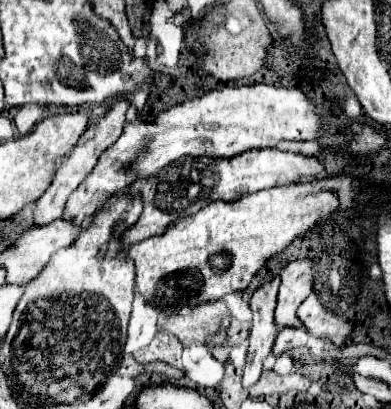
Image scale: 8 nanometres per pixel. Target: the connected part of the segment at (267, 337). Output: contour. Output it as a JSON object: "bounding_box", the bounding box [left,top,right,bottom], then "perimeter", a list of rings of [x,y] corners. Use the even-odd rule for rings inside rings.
{"bounding_box":[243,276,281,388],"perimeter":[[[275,276],[273,280],[257,288],[251,296],[253,322],[251,322],[251,334],[249,334],[249,354],[247,354],[247,364],[243,372],[245,388],[253,386],[261,378],[263,360],[273,350],[275,336],[279,332],[275,324],[275,300],[277,300],[279,284],[281,284],[281,278]]]}

